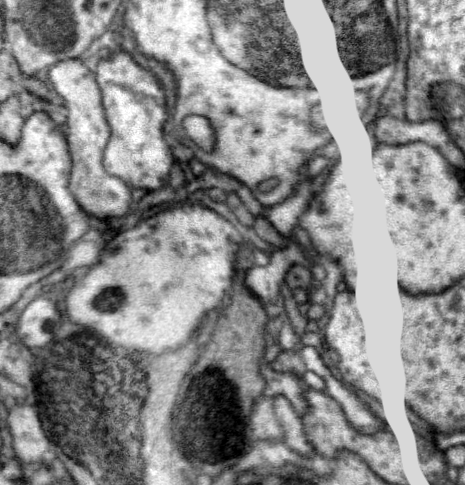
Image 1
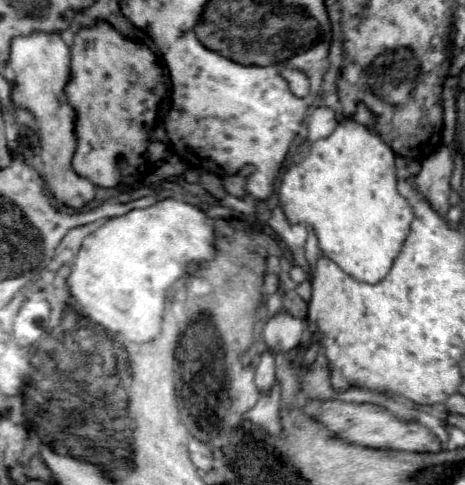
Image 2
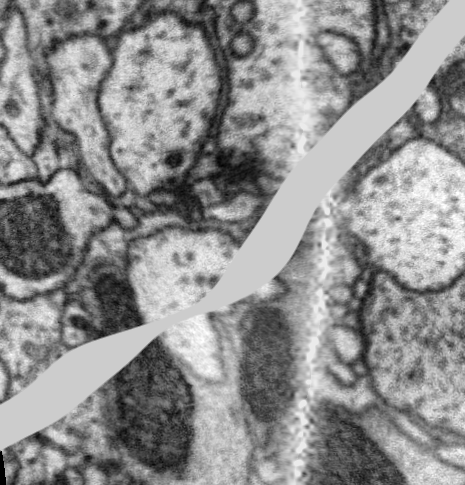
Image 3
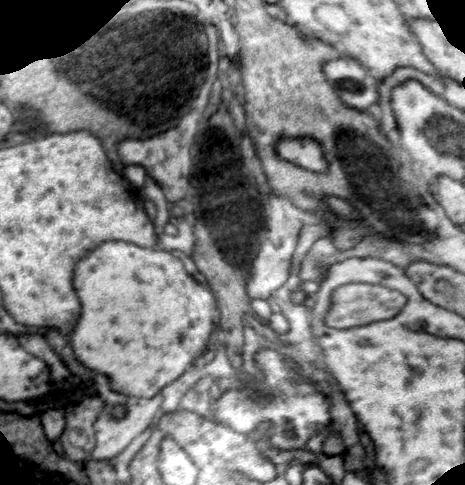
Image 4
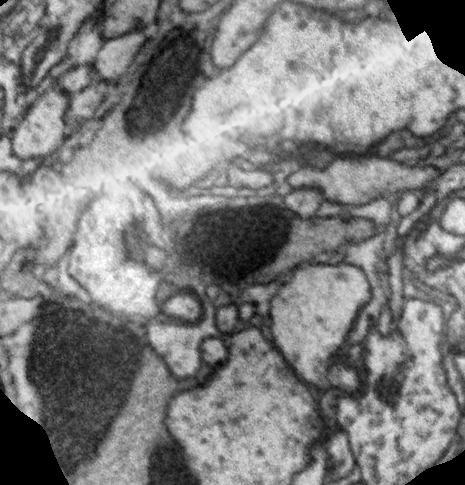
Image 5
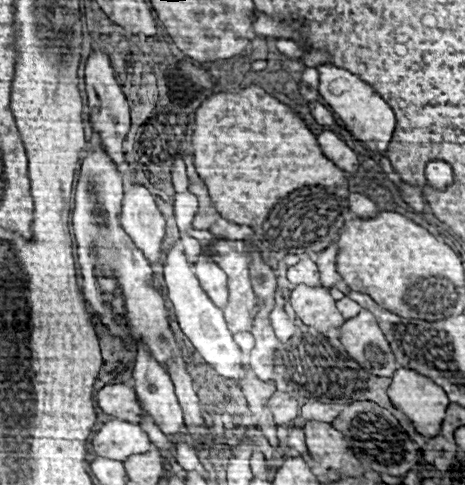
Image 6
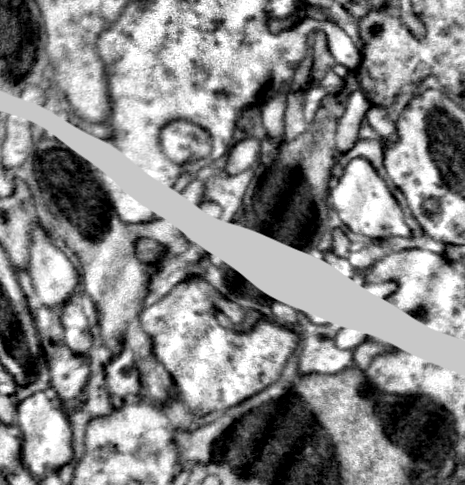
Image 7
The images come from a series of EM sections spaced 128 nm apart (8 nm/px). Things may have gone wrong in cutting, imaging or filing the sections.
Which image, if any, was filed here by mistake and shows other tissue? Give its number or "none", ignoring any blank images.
6

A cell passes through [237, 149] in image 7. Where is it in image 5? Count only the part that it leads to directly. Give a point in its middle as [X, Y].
[354, 183]

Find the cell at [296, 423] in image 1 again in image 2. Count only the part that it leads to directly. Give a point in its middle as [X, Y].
[265, 376]

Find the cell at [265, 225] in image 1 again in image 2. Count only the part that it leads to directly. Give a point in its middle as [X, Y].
[233, 183]

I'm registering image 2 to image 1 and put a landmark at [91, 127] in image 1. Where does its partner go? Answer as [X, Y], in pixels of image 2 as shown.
[70, 122]

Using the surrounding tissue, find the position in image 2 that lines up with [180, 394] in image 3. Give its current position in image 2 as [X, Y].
[106, 365]

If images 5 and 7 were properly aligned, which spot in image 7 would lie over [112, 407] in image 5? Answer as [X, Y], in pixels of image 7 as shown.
[332, 444]

